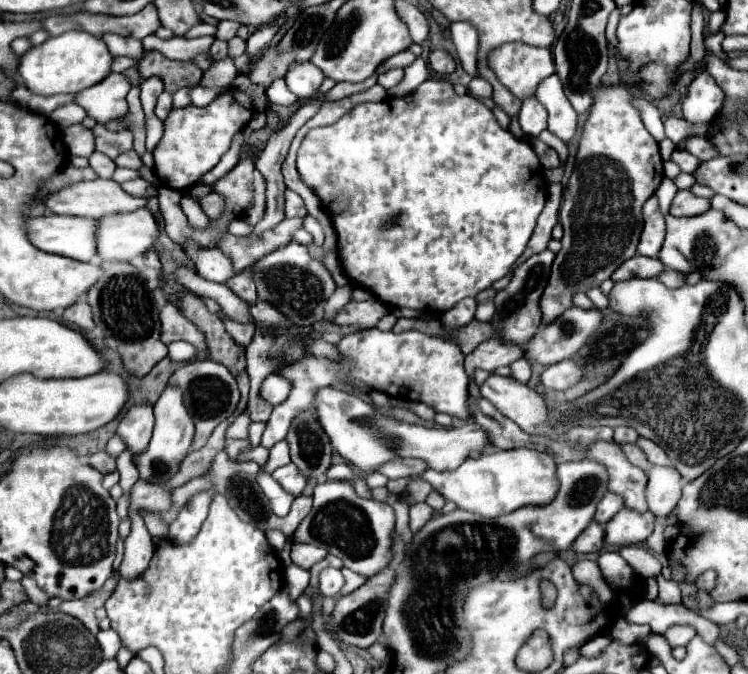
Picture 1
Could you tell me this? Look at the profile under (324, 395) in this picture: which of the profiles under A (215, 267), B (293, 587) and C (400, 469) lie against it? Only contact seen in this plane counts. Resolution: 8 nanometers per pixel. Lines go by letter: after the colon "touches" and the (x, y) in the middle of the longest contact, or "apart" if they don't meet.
A: apart
B: apart
C: touches (405, 457)

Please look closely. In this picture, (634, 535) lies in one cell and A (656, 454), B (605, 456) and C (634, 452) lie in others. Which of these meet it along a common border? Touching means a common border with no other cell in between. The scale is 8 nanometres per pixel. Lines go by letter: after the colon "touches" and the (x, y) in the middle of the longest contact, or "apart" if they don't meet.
A: apart
B: touches (635, 509)
C: apart

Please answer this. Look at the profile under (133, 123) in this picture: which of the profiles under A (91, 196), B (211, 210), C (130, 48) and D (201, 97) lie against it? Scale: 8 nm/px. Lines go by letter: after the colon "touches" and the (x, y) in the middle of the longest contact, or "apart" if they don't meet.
A: apart
B: apart
C: apart
D: apart

